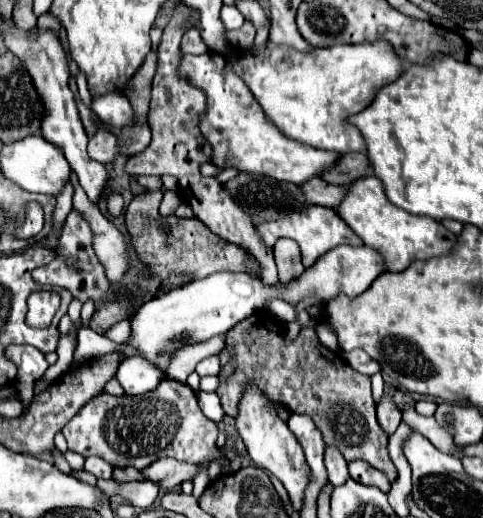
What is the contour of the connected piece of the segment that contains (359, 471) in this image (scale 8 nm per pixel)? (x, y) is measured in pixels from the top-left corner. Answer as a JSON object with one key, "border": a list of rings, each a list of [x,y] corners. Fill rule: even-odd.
{"border":[[[351,461],[349,463],[349,475],[359,481],[359,483],[365,483],[365,485],[375,485],[379,487],[381,491],[389,491],[391,483],[387,479],[387,475],[383,475],[381,471],[377,471],[375,467],[371,467],[367,461]]]}

